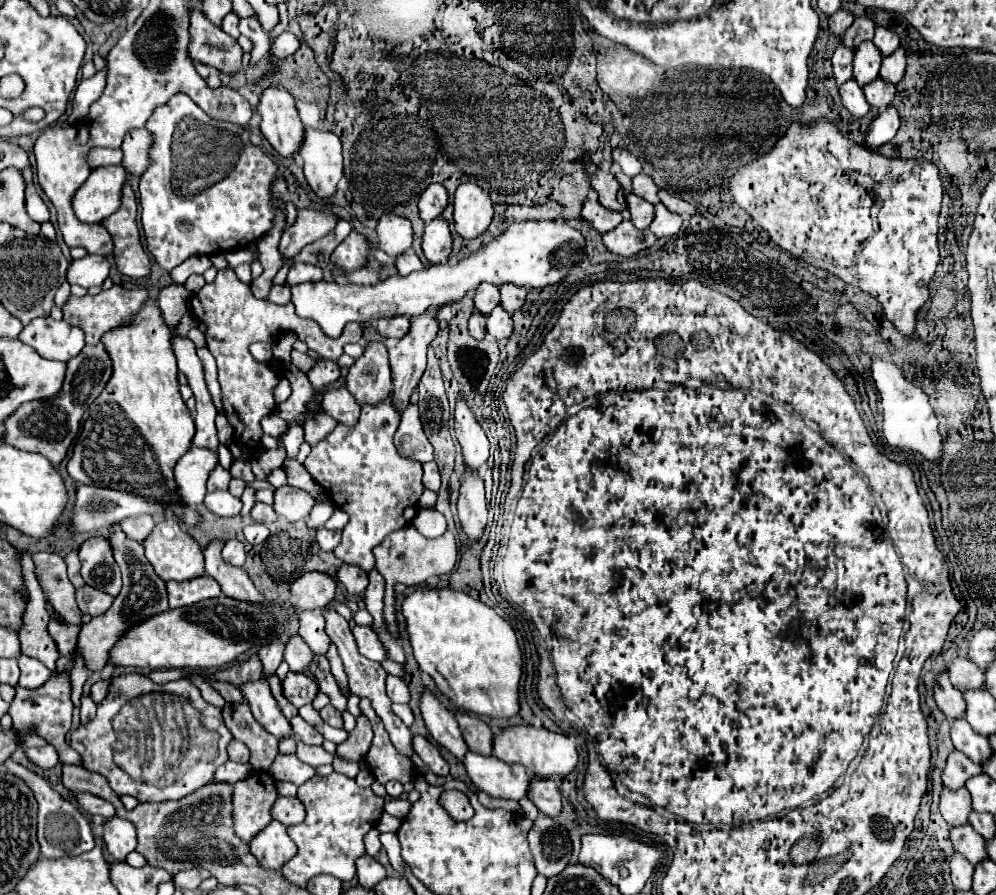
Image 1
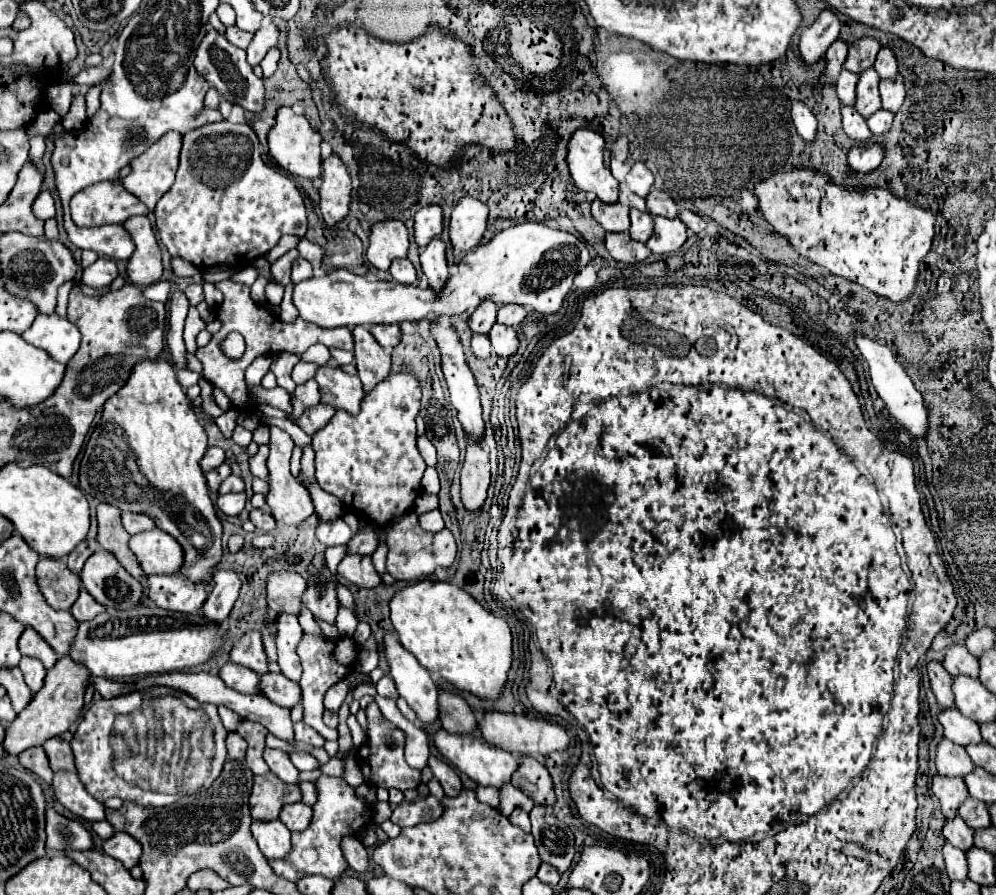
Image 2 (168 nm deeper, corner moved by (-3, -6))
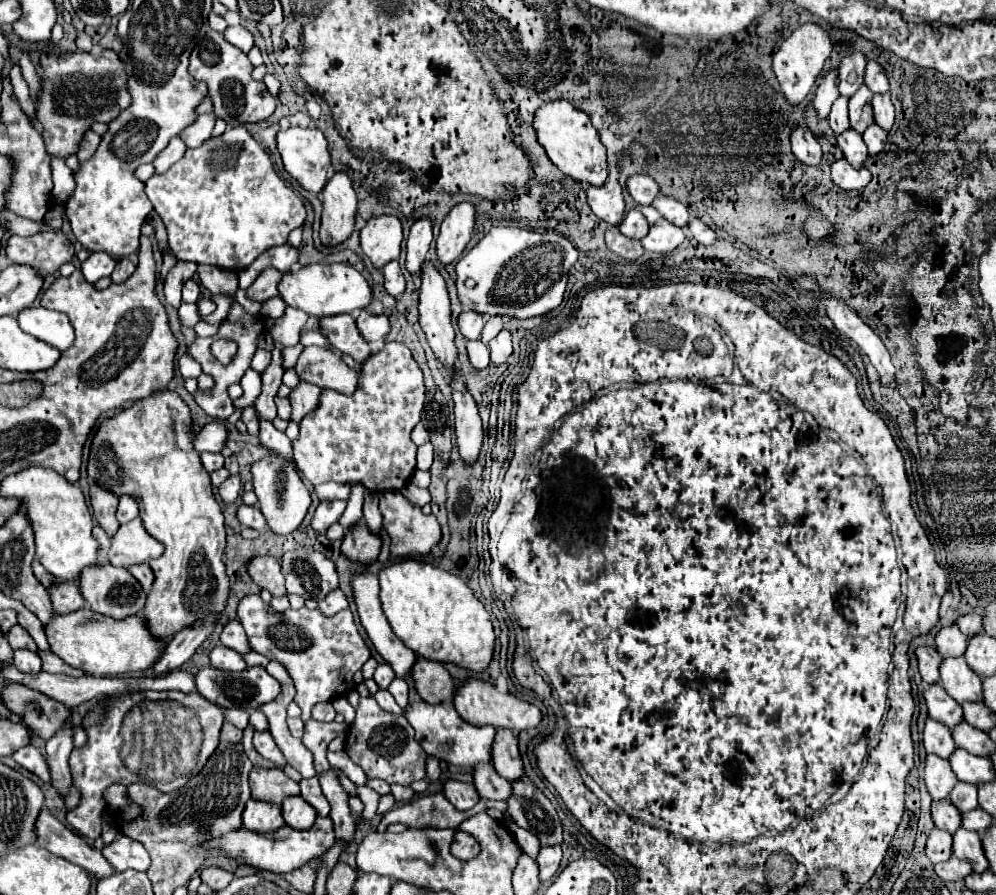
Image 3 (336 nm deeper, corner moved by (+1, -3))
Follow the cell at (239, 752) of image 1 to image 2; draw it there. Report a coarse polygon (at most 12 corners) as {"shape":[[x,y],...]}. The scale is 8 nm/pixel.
{"shape":[[239,734],[227,736],[229,758],[245,762],[247,742]]}

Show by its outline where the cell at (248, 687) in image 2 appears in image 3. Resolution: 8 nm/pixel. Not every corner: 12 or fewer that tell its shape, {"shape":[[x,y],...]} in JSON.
{"shape":[[223,645],[211,653],[211,667],[243,671],[243,657]]}

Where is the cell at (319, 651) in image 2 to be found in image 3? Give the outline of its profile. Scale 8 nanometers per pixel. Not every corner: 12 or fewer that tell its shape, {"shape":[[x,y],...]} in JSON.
{"shape":[[251,593],[251,649],[285,665],[303,721],[371,657],[349,609],[277,613]]}

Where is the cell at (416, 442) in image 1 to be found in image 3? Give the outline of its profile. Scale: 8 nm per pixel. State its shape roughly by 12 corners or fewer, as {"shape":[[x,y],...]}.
{"shape":[[433,445],[417,447],[417,469],[427,471],[433,463]]}

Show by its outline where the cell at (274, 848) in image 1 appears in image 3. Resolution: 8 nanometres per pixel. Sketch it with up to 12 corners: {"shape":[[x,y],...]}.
{"shape":[[249,799],[243,825],[269,833],[285,825],[281,807]]}

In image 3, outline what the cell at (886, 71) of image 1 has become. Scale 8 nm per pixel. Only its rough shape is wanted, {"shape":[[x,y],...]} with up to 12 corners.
{"shape":[[889,93],[873,97],[873,117],[891,131],[895,111]]}

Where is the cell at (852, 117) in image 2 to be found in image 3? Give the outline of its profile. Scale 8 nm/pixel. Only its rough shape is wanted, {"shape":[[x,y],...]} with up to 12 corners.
{"shape":[[857,131],[837,137],[843,157],[857,169],[865,165],[867,147]]}

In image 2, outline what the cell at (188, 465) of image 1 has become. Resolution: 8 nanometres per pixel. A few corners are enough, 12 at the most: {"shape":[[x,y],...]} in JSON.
{"shape":[[207,448],[201,470],[221,466],[225,462],[225,452],[221,448]]}

